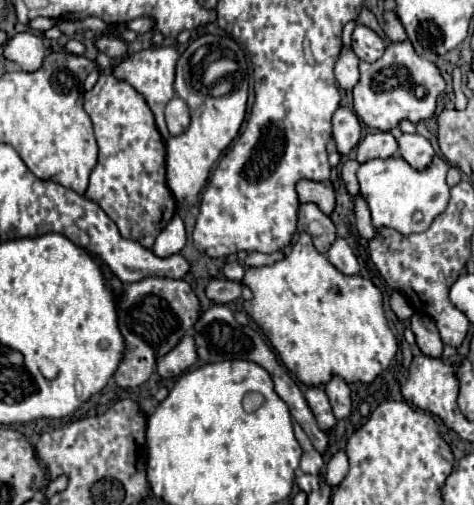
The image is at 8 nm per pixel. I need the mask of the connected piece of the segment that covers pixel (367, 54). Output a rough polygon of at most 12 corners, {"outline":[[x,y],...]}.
{"outline":[[357,25],[351,43],[363,61],[383,55],[383,39],[369,27]]}

